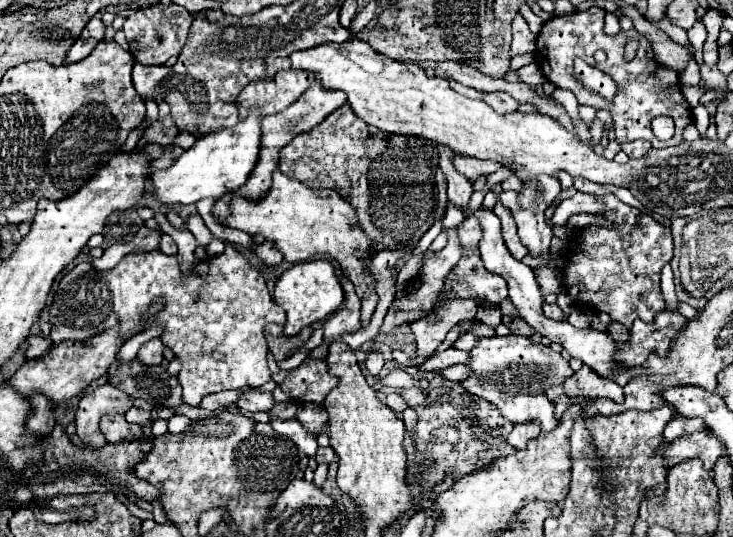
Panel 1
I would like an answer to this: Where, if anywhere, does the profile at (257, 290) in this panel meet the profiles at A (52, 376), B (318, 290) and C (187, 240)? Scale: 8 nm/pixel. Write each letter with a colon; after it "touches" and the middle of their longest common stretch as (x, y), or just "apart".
A: touches (94, 334)
B: touches (279, 306)
C: touches (180, 268)

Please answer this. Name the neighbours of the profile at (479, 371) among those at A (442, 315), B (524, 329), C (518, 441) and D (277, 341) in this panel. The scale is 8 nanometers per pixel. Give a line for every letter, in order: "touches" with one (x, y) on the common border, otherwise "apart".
A: apart
B: touches (520, 335)
C: touches (529, 421)
D: apart

